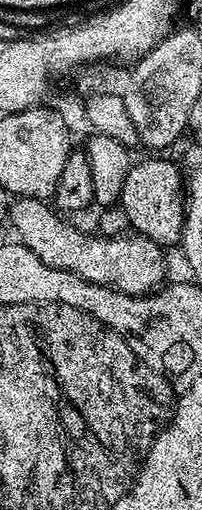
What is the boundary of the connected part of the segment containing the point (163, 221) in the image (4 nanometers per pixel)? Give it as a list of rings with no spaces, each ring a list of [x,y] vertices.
[[[144,159],[133,162],[130,173],[126,173],[126,185],[122,185],[118,206],[124,210],[128,218],[129,228],[137,235],[145,235],[165,249],[174,248],[179,244],[184,232],[184,205],[186,202],[186,179],[168,159]]]

